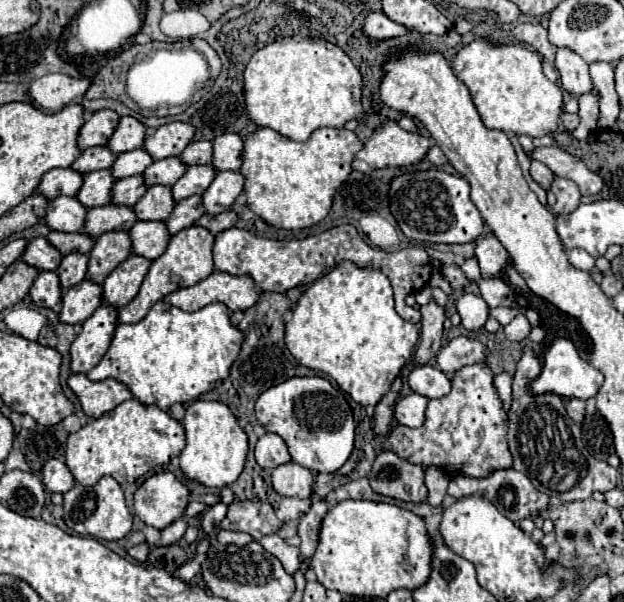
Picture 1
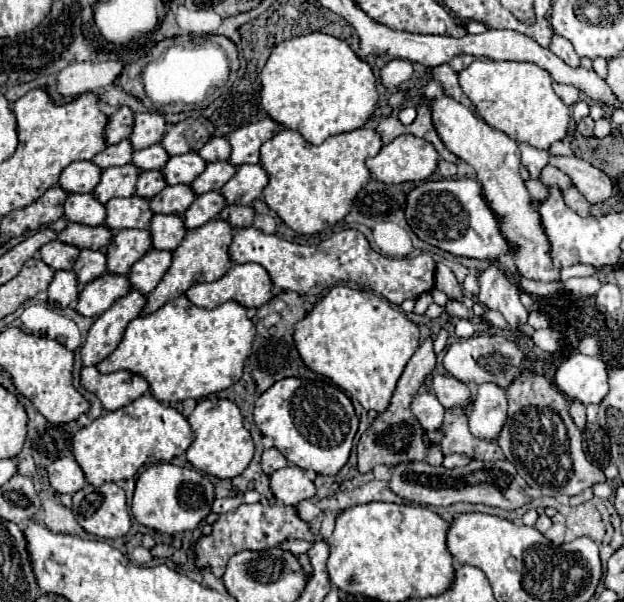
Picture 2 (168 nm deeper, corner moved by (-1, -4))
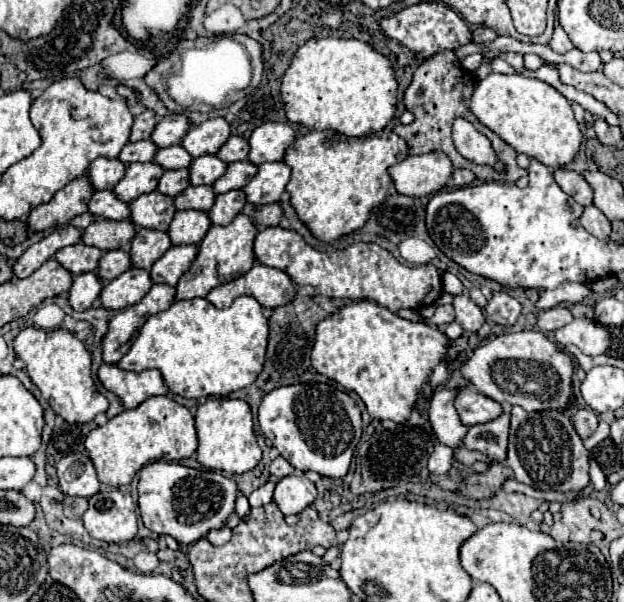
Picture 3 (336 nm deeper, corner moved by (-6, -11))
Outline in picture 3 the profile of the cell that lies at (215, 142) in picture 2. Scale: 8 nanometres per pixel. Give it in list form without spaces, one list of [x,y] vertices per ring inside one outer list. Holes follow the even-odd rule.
[[[230,136],[216,156],[220,160],[224,160],[226,164],[230,164],[230,162],[248,160],[248,152],[250,152],[250,144],[248,144],[246,138],[242,138],[242,136]]]

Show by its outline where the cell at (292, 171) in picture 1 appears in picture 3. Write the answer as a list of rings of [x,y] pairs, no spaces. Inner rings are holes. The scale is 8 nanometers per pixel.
[[[392,130],[364,138],[348,138],[336,132],[308,132],[288,148],[284,162],[292,168],[288,182],[290,202],[300,220],[318,240],[332,242],[366,224],[370,212],[386,200],[392,190],[388,168],[408,158],[408,144]]]

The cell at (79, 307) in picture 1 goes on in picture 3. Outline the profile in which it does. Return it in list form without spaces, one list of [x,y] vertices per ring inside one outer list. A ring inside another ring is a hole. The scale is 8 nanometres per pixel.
[[[128,268],[116,280],[108,282],[100,294],[102,306],[110,310],[124,310],[146,296],[152,288],[150,272],[142,268]]]

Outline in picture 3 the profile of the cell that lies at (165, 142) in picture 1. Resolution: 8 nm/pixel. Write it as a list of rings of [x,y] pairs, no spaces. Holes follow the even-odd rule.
[[[210,118],[198,126],[192,126],[186,134],[186,138],[182,140],[182,146],[190,152],[192,158],[198,158],[198,156],[204,156],[206,152],[208,154],[216,154],[220,150],[220,146],[230,138],[230,124],[226,118]]]

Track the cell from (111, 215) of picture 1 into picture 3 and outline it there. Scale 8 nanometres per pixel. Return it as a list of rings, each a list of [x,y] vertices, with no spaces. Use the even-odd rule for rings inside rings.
[[[158,190],[142,194],[138,200],[130,204],[130,210],[132,210],[130,220],[136,226],[152,228],[152,230],[168,230],[170,220],[176,214],[174,198],[160,194]]]

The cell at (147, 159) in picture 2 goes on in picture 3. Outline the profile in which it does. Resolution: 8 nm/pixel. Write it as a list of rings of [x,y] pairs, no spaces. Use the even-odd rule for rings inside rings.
[[[178,144],[178,146],[160,148],[158,154],[154,156],[154,162],[164,166],[166,170],[178,170],[178,168],[188,168],[192,164],[192,156]]]

